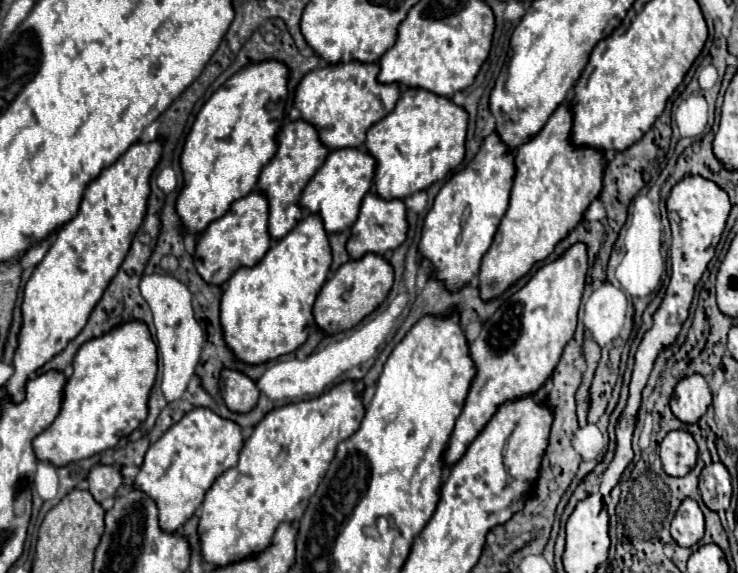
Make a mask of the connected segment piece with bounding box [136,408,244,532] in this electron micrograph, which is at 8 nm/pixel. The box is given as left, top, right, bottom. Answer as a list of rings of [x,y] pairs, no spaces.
[[[196,408],[178,424],[168,428],[166,434],[148,448],[140,474],[136,476],[136,488],[148,492],[148,496],[156,500],[160,526],[166,532],[176,532],[184,526],[184,522],[204,502],[204,496],[216,478],[236,466],[242,446],[244,434],[234,420],[220,418],[210,408]]]

